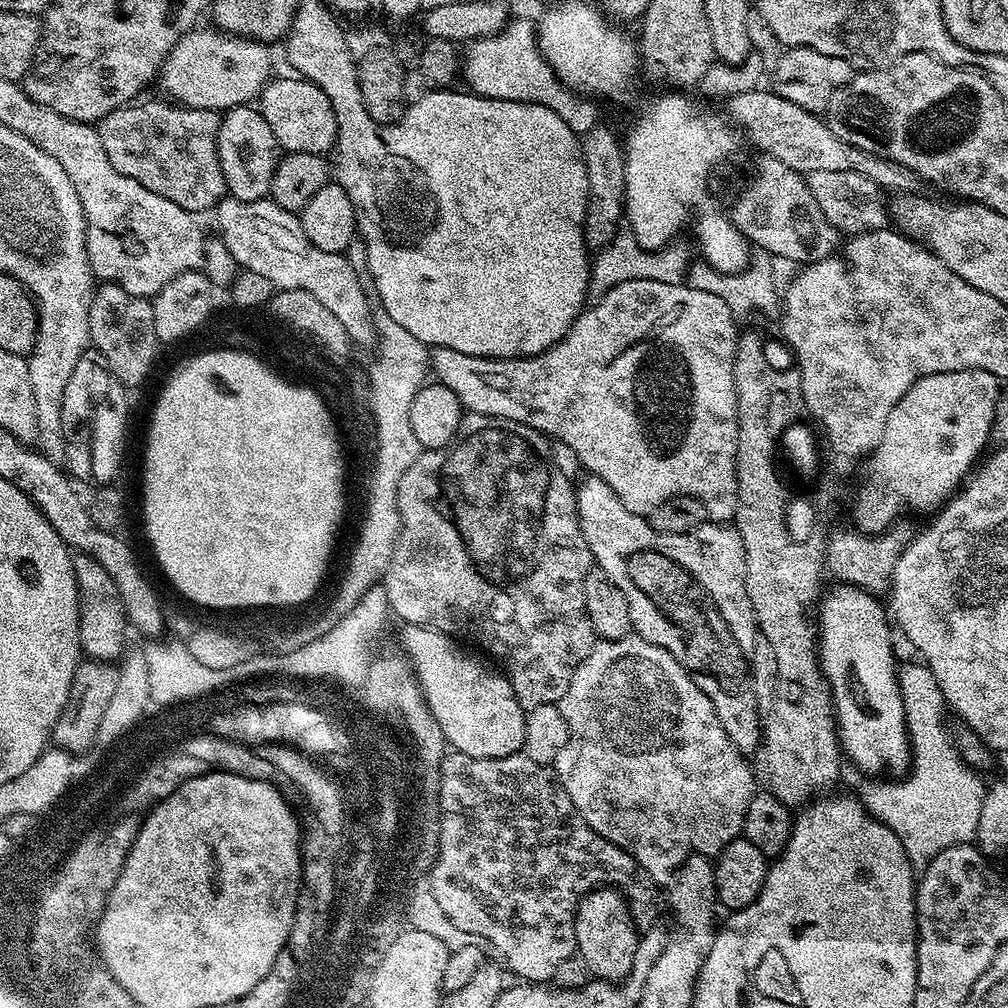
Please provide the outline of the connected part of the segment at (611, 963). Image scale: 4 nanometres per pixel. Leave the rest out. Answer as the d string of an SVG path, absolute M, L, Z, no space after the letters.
M596 888L587 892L576 908L576 947L587 971L597 980L623 981L630 974L638 929L632 923L628 902L615 888Z

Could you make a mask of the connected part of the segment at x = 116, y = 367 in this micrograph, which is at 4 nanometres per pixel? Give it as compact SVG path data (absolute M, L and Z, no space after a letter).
M101 283L95 289L90 306L90 340L125 386L142 383L156 364L158 341L152 300L130 294L120 284Z

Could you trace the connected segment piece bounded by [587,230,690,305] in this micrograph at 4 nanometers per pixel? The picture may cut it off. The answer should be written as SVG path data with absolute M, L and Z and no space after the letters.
M630 230L617 231L616 235L603 249L595 253L588 273L587 303L594 305L600 303L604 296L614 290L622 282L631 280L653 280L667 284L679 284L685 279L690 267L688 248L681 242L673 242L667 248L649 250L643 248L636 236Z

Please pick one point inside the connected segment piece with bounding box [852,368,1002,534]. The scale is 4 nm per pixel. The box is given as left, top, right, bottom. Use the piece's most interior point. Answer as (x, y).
(936, 431)

